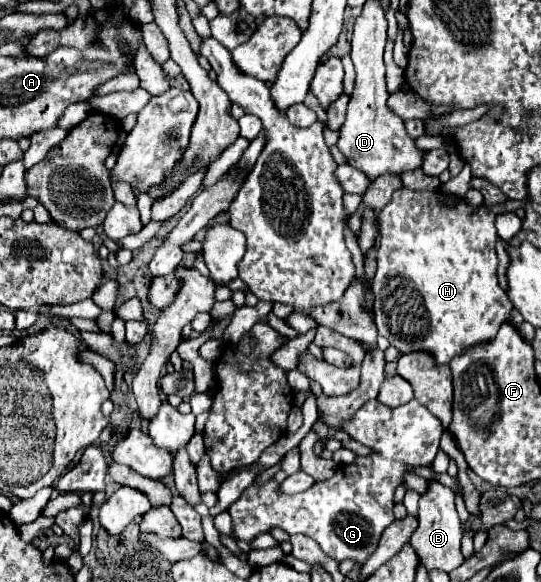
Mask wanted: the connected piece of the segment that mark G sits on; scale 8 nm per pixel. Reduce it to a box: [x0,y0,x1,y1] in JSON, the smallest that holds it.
[228,399,444,563]

